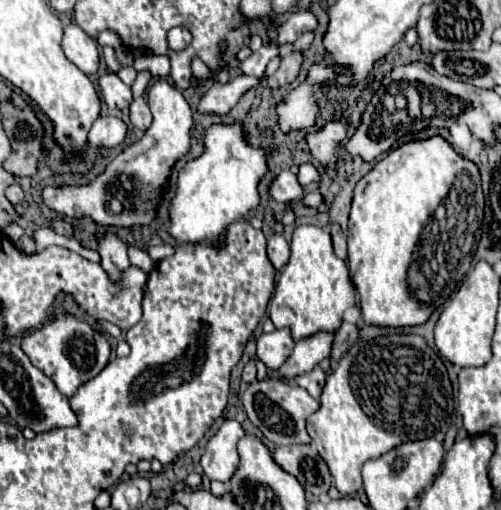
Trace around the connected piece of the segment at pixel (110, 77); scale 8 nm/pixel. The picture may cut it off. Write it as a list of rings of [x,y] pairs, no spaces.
[[[106,73],[100,77],[102,99],[106,101],[108,109],[124,109],[132,103],[132,89],[124,81],[118,79],[114,73]]]

